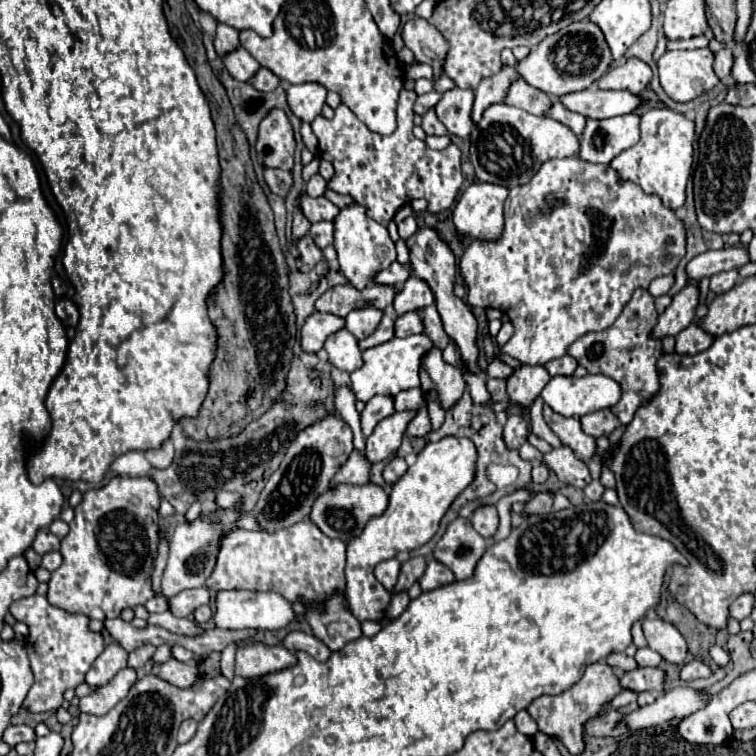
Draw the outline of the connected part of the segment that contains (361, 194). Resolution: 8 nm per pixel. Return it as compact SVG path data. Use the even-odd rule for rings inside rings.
M401 91L397 101L397 131L389 137L365 129L365 125L343 103L335 109L333 119L317 115L311 123L313 133L319 139L319 155L335 167L329 187L337 193L351 195L357 203L369 207L369 217L383 227L387 227L399 207L409 205L413 199L425 199L427 213L443 213L453 205L463 185L459 147L451 143L447 149L435 151L413 135L415 99L415 91Z

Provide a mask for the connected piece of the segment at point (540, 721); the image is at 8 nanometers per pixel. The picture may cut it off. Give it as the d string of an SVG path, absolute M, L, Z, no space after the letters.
M597 661L597 663L585 667L583 677L571 689L567 689L555 697L543 695L543 697L535 699L527 711L537 721L539 731L543 731L549 737L561 739L571 755L579 755L583 751L583 729L581 729L581 725L589 717L595 717L597 713L601 713L603 705L607 701L611 701L621 691L623 689L621 689L621 685L617 685L617 675L613 673L613 669L607 663Z

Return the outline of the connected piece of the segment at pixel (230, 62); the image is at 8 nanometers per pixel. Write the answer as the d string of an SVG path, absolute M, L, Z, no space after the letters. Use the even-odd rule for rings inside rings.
M243 47L229 51L223 57L223 63L225 63L227 71L239 81L249 81L249 77L259 69L259 63Z

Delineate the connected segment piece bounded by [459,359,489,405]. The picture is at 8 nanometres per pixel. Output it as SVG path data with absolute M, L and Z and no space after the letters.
M459 359L459 365L465 375L465 383L467 383L467 389L469 389L469 393L471 393L471 397L473 397L473 401L479 405L479 403L483 403L483 405L489 405L489 393L487 393L486 388L486 375L485 374L473 374L471 371L467 371L465 369L465 365L463 365L463 361Z

